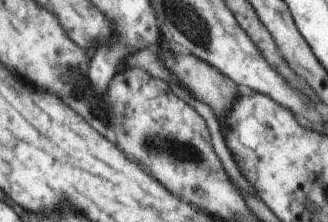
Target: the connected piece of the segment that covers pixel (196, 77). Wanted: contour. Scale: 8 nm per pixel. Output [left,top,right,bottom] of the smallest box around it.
[160,51,238,115]

